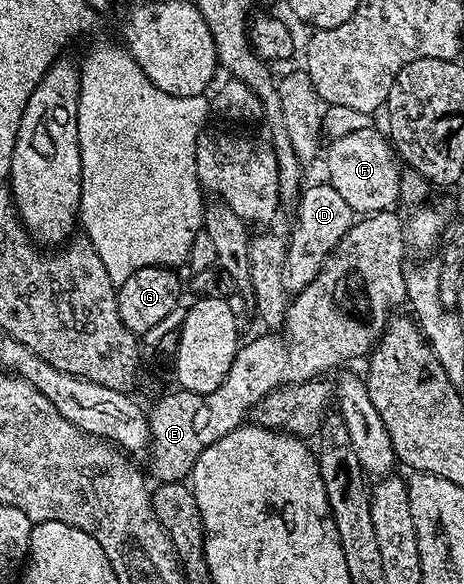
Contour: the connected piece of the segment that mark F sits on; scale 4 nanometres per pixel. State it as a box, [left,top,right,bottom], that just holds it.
[324,127,402,217]

